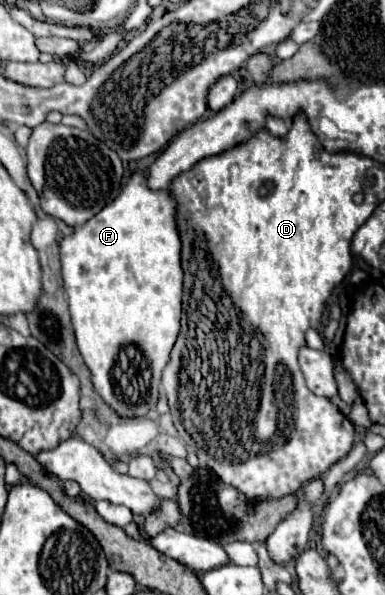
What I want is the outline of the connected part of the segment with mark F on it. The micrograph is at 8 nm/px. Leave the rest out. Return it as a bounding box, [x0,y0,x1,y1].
[61,173,183,417]

